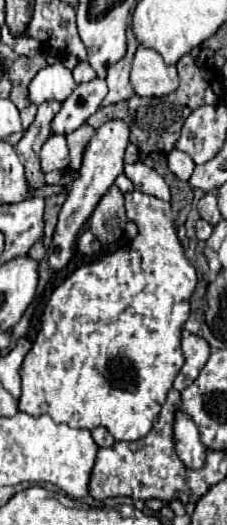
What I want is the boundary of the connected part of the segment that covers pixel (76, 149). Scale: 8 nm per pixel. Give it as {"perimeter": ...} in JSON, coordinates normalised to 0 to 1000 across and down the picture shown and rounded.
{"perimeter":[[[370,236],[361,244],[326,248],[308,259],[291,259],[300,267],[300,282],[308,282],[308,320],[352,320],[361,312],[361,293],[370,293],[370,282],[388,274],[388,267],[414,259],[414,244]]]}

